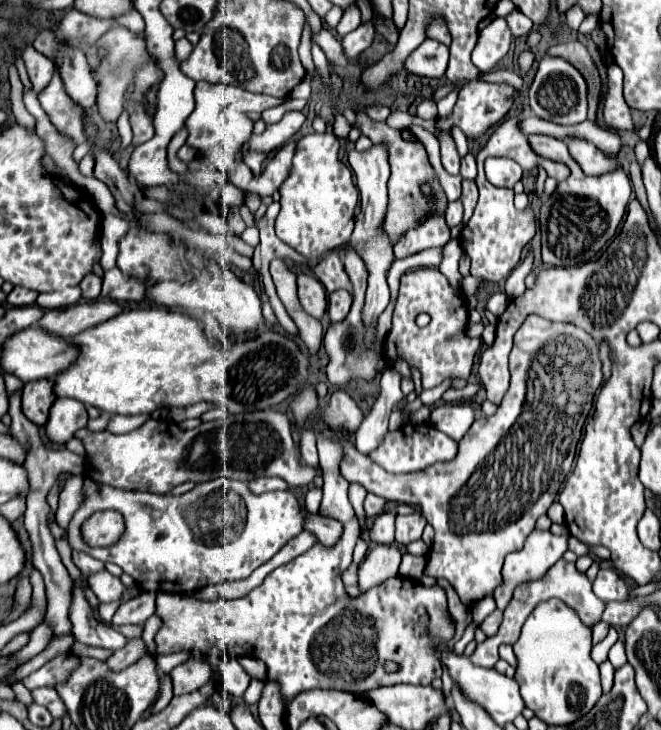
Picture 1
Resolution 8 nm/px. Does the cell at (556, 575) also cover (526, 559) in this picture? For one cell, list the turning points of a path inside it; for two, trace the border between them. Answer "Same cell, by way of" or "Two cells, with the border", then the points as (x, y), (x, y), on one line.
Two cells, with the border (503, 612), (505, 612), (512, 598), (513, 590), (518, 585), (541, 579), (562, 558)

